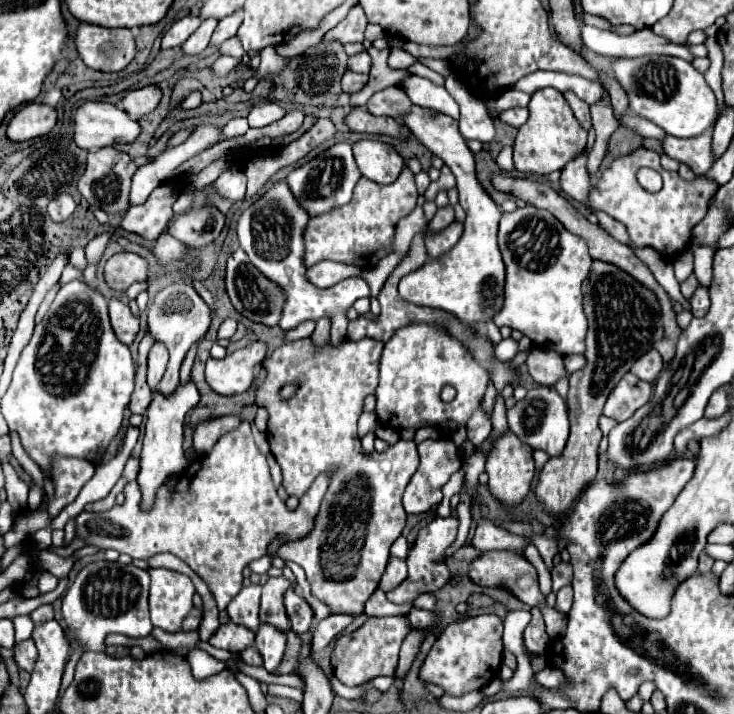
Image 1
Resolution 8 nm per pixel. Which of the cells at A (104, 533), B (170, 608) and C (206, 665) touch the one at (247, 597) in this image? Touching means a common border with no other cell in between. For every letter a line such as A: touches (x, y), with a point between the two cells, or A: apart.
A: touches (232, 597)
B: apart
C: apart

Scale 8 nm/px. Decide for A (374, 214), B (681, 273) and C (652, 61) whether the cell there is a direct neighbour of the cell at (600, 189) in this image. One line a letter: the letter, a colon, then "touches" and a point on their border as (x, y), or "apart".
A: apart
B: touches (680, 253)
C: apart

